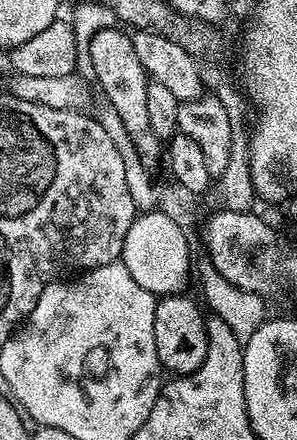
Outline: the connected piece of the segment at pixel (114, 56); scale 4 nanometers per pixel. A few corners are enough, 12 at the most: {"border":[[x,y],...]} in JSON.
{"border":[[120,26],[94,34],[94,82],[151,166],[162,141],[150,128],[146,86],[131,35]]}

